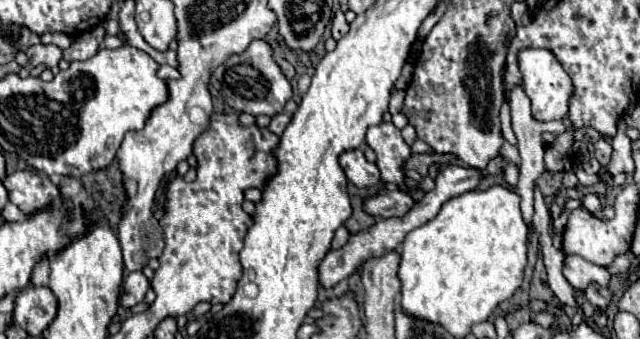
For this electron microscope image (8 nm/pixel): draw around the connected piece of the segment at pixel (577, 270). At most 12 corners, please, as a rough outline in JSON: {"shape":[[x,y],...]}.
{"shape":[[578,255],[566,259],[564,275],[578,291],[592,283],[606,289],[612,279]]}

